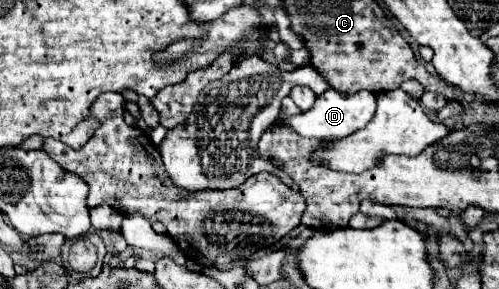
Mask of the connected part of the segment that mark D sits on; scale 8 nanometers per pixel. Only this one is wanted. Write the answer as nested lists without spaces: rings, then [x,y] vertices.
[[[328,89],[324,95],[320,95],[314,103],[314,107],[300,115],[280,115],[278,121],[286,127],[294,129],[302,137],[316,137],[316,139],[340,139],[346,137],[362,127],[368,125],[368,121],[376,113],[376,97],[370,91],[358,91],[352,95],[338,93],[336,89]]]

